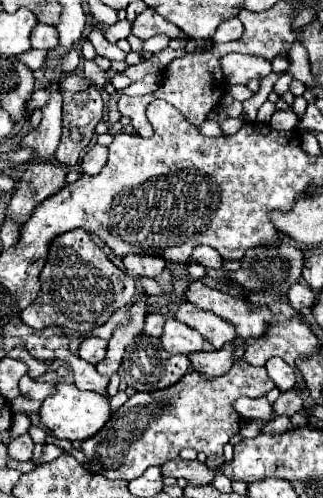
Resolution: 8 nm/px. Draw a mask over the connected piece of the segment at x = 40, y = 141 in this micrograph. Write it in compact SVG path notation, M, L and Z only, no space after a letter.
M53 79L47 83L47 91L49 91L49 101L43 107L43 119L39 123L37 129L33 129L23 141L21 147L33 147L39 149L39 157L37 159L49 159L55 155L59 139L61 139L61 91L59 91L59 83Z

